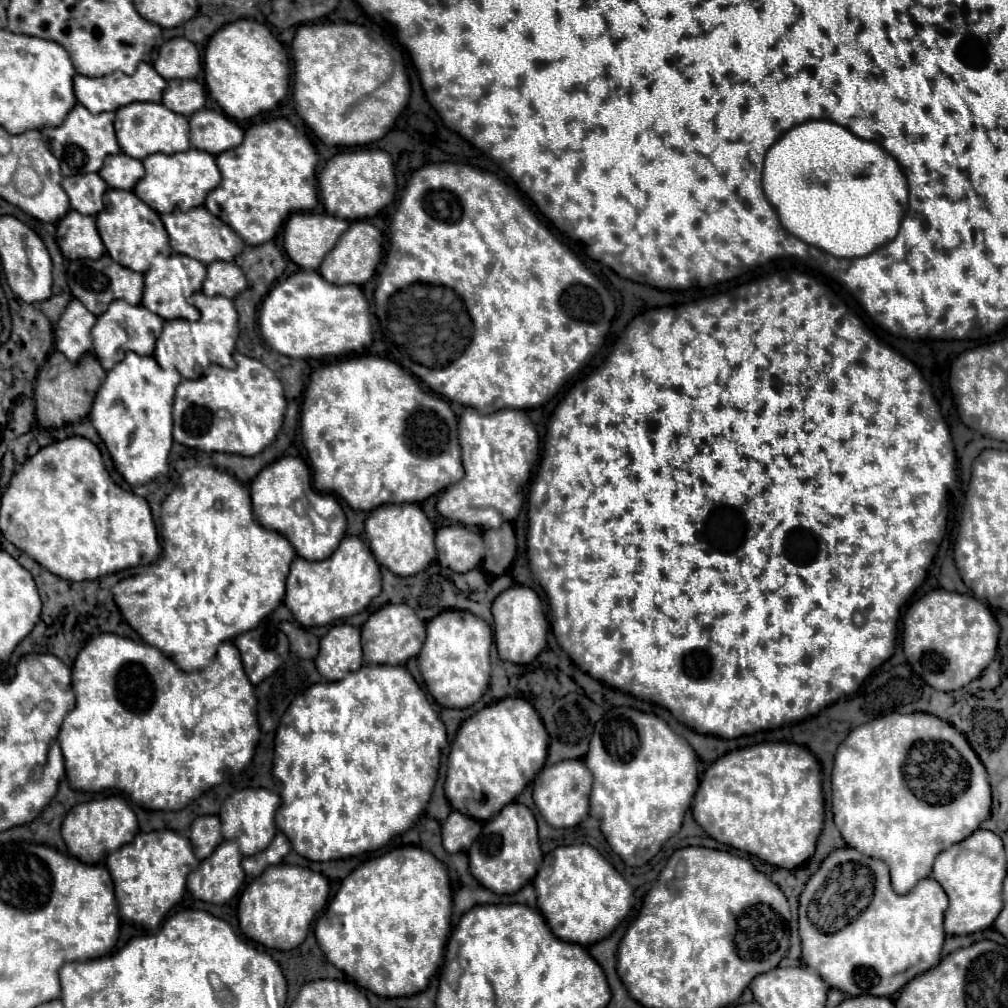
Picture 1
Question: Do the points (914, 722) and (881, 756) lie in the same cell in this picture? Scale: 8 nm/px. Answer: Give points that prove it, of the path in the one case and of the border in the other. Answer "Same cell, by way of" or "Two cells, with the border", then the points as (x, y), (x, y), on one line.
Same cell, by way of (899, 740)

